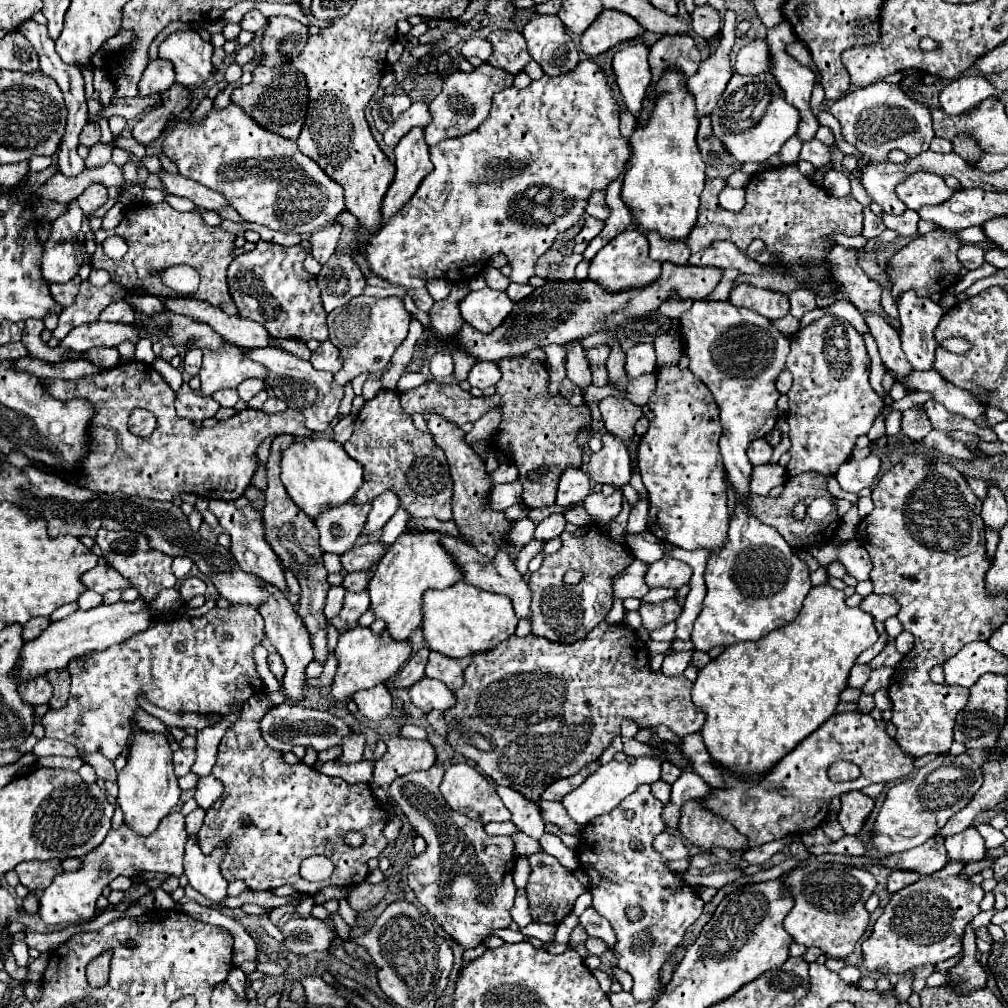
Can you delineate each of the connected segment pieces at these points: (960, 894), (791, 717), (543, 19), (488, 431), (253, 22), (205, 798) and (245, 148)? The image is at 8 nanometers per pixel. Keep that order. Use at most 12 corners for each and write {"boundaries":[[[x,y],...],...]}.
{"boundaries":[[[923,877],[897,891],[863,962],[905,973],[957,955],[979,885]],[[819,585],[691,693],[711,761],[759,783],[835,713],[871,615]],[[555,15],[523,27],[527,51],[545,75],[577,67],[579,53]],[[496,407],[475,422],[467,441],[491,437],[501,421],[501,409]],[[251,9],[241,27],[245,31],[259,31],[267,25],[267,17]],[[213,775],[201,777],[195,801],[207,811],[223,795],[223,783]],[[235,103],[163,153],[245,221],[311,235],[343,189]]]}

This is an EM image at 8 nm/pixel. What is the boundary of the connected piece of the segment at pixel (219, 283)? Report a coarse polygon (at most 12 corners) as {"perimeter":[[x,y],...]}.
{"perimeter":[[165,201],[131,207],[113,229],[129,251],[91,267],[115,283],[169,295],[159,271],[201,275],[195,299],[231,301],[235,235]]}

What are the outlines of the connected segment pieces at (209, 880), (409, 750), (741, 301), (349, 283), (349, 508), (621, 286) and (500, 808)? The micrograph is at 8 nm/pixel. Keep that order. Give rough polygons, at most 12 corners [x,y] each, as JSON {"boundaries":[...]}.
{"boundaries":[[[189,837],[185,875],[201,895],[219,907],[227,881],[219,871],[223,849],[203,855]],[[391,737],[377,761],[377,789],[437,761],[429,741]],[[741,283],[729,295],[771,321],[789,313],[789,297]],[[333,253],[317,283],[327,313],[367,287],[347,253]],[[343,503],[317,515],[321,549],[347,553],[369,505]],[[637,229],[619,233],[589,265],[607,293],[655,283],[661,263]],[[469,763],[445,771],[451,809],[483,825],[509,821],[495,787]]]}

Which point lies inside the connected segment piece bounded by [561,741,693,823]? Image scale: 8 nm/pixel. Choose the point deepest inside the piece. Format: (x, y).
(603, 790)

